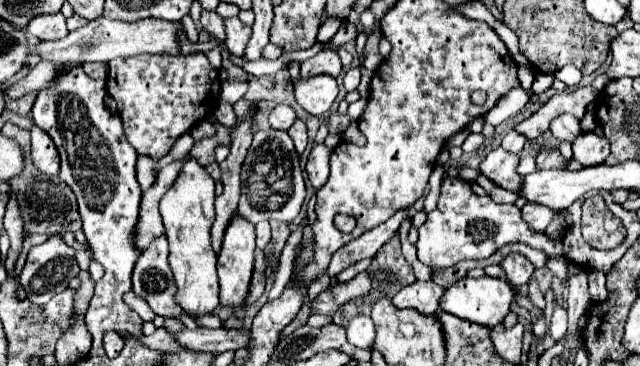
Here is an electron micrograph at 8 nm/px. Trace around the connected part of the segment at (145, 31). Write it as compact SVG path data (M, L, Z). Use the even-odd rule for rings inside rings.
M97 18L85 24L83 28L77 28L67 34L67 38L55 40L55 42L39 42L37 52L41 58L51 62L109 62L111 58L131 58L139 54L173 54L181 56L181 44L179 44L179 32L183 32L181 22L165 22L159 18L145 18L141 22L129 24L129 22L115 22L107 18ZM83 44L87 44L87 52L83 52Z

